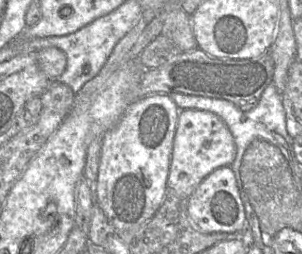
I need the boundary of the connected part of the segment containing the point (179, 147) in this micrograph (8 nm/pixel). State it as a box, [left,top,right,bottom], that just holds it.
[167,109,235,198]

